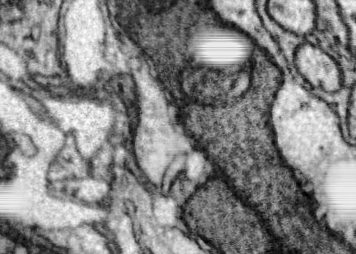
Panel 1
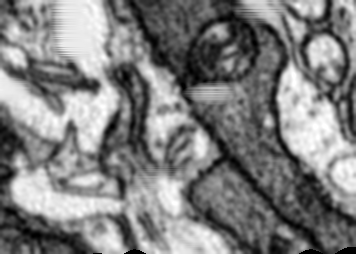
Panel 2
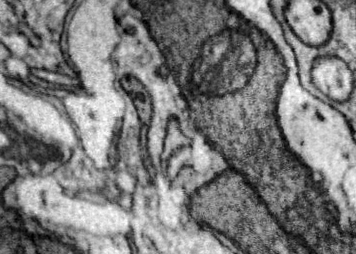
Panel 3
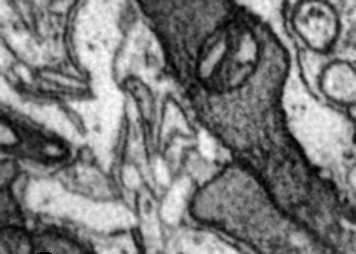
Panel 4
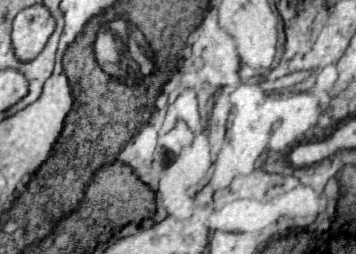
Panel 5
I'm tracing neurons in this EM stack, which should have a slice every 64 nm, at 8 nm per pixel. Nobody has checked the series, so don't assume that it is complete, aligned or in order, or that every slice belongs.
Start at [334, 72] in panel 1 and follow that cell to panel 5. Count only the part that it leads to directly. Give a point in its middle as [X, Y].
[9, 86]

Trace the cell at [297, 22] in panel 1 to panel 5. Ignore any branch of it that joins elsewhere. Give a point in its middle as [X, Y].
[31, 29]

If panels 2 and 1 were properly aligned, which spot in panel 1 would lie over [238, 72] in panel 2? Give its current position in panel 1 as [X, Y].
[235, 92]

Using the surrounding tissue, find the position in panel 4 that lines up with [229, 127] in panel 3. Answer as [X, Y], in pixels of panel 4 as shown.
[229, 124]

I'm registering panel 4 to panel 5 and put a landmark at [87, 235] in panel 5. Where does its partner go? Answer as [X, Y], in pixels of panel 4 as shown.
[271, 232]

